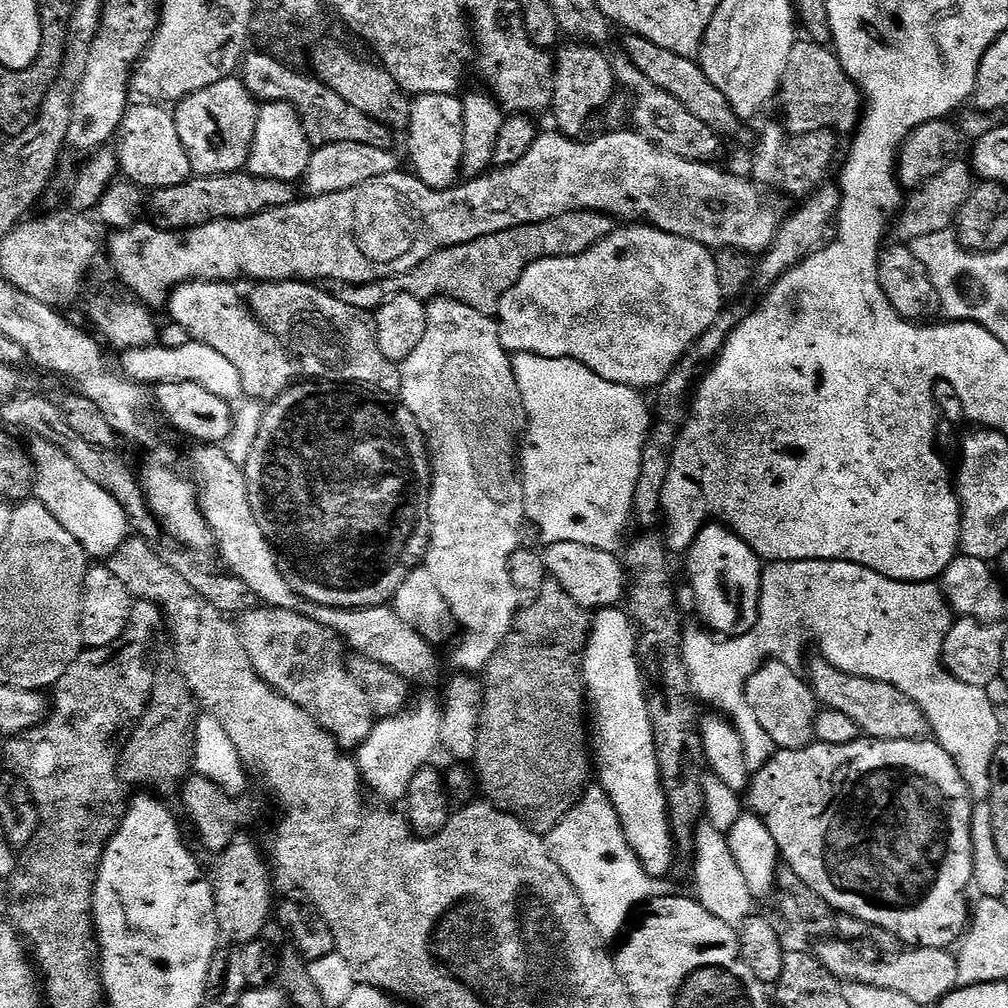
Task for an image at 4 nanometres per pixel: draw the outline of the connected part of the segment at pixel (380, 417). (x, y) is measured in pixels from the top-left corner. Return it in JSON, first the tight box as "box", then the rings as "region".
{"box":[243,382,432,608],"region":[[[335,382],[300,383],[293,383],[291,388],[287,388],[277,400],[271,401],[265,407],[253,453],[243,466],[244,477],[248,479],[250,506],[254,510],[254,518],[258,518],[262,534],[276,551],[276,561],[278,570],[282,570],[282,578],[286,578],[286,582],[290,582],[292,589],[302,598],[318,606],[331,608],[379,608],[387,605],[395,597],[397,590],[406,582],[408,573],[421,567],[422,561],[428,555],[428,539],[432,525],[430,518],[432,461],[428,454],[428,442],[414,414],[406,410],[403,402],[381,398],[368,390],[349,390]]]}

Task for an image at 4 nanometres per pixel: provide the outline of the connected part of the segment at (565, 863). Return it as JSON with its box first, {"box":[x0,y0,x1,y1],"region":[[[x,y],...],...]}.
{"box":[546,787,654,938],"region":[[[589,787],[562,822],[547,833],[546,839],[554,862],[558,862],[574,890],[578,890],[594,930],[601,938],[619,937],[625,931],[628,915],[653,895],[654,880],[640,865],[630,842],[626,842],[618,814],[603,788]]]}

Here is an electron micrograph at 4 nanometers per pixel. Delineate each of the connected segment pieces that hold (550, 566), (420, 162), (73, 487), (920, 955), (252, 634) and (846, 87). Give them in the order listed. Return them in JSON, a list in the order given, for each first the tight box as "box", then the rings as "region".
[{"box":[543,542,626,610],"region":[[[554,542],[543,549],[545,573],[578,602],[578,606],[589,610],[617,607],[626,596],[626,573],[624,565],[613,553],[606,550],[598,550],[594,546],[582,546],[578,542]]]},{"box":[406,94,462,188],"region":[[[426,94],[412,100],[412,113],[406,129],[411,171],[426,186],[451,188],[461,179],[462,162],[462,106],[459,95]]]},{"box":[30,438,130,558],"region":[[[43,438],[31,442],[30,455],[36,470],[35,499],[46,506],[46,510],[50,510],[50,514],[54,514],[54,518],[58,518],[58,522],[62,522],[62,526],[70,530],[70,534],[74,534],[74,538],[90,558],[114,555],[118,546],[122,546],[130,536],[130,525],[122,506],[118,506],[118,502],[114,502],[114,498],[110,498],[110,494],[106,494],[102,486],[86,478],[86,474],[82,474],[82,470],[74,466],[74,458],[67,456],[58,446]]]},{"box":[814,938,957,1006],"region":[[[828,938],[817,944],[820,945],[814,948],[816,959],[841,982],[852,981],[866,986],[878,986],[882,990],[898,990],[898,994],[906,994],[906,998],[921,1006],[936,1006],[957,987],[956,957],[948,948],[912,948],[891,958],[884,958],[881,964],[875,964],[872,960],[852,960],[853,945],[845,939]]]},{"box":[238,606,372,749],"region":[[[267,606],[249,608],[239,617],[238,627],[252,669],[275,692],[311,714],[341,748],[359,749],[372,733],[372,707],[366,690],[350,674],[345,649],[333,632],[294,610]]]},{"box":[778,38,862,136],"region":[[[807,38],[797,39],[796,45],[790,50],[790,62],[786,62],[784,71],[784,83],[780,85],[778,104],[784,107],[782,123],[792,136],[810,134],[814,130],[835,130],[837,133],[855,133],[859,129],[862,119],[862,97],[860,87],[851,80],[842,66],[842,62],[836,57],[831,47],[815,44]]]}]

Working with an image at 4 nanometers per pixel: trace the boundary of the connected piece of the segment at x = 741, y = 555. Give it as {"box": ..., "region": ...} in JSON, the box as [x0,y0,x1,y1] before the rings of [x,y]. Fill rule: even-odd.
{"box":[688,522,764,636],"region":[[[710,522],[704,526],[689,548],[688,574],[696,608],[710,632],[720,636],[732,636],[739,631],[742,620],[740,608],[744,608],[745,629],[756,624],[760,610],[761,574],[764,569],[761,557],[745,540],[727,525]],[[718,632],[718,633],[716,633]]]}

